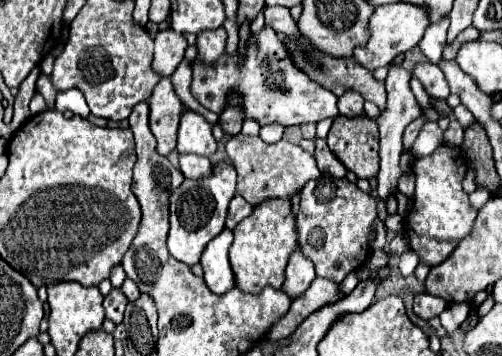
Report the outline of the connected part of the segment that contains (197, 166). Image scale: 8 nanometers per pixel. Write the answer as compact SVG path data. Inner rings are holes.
M181 156L179 158L181 162L181 172L185 178L189 180L201 180L201 176L211 176L213 172L213 166L207 158L203 156Z

